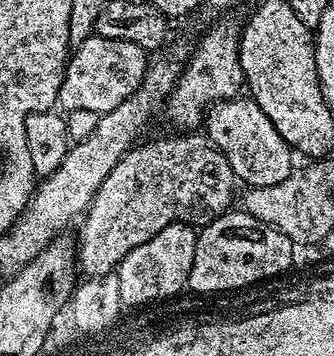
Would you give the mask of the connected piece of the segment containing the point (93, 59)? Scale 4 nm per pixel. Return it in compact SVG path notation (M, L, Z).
M92 34L70 52L67 68L63 71L58 106L64 112L89 109L99 115L117 109L117 105L121 105L121 101L125 101L143 83L143 77L149 70L146 58L148 56L143 48L133 41Z

